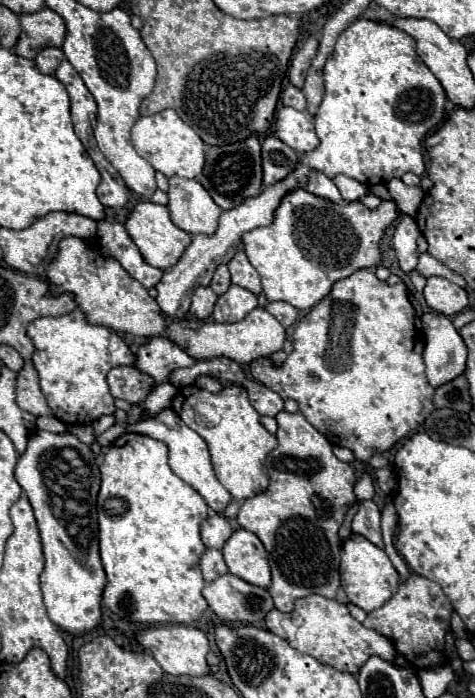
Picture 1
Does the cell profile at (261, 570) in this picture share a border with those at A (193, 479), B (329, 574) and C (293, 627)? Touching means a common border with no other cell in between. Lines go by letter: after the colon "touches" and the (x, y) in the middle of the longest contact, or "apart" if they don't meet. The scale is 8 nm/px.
A: apart
B: touches (265, 551)
C: apart

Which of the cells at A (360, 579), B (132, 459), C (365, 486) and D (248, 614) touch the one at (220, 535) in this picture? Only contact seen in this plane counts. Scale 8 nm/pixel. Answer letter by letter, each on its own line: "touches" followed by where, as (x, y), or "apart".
A: apart
B: touches (199, 531)
C: apart
D: apart

